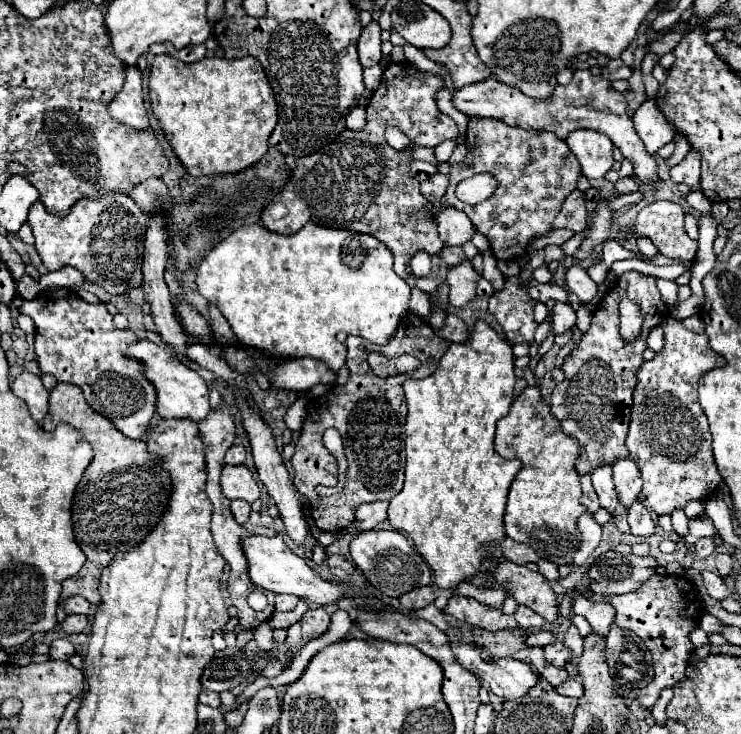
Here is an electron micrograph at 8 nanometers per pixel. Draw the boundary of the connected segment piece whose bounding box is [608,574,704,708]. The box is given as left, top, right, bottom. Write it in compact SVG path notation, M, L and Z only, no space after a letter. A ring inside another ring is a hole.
M654 574L640 586L638 590L622 596L610 596L608 602L614 606L616 616L614 624L622 630L634 632L646 648L652 652L652 666L654 666L654 680L640 690L638 702L646 708L652 708L660 696L660 690L666 686L676 686L684 680L684 670L694 650L690 642L690 632L698 628L698 622L704 614L702 598L696 586L684 576L658 576Z

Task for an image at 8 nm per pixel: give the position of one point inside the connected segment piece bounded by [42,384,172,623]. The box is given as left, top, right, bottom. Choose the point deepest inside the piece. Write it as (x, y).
(112, 511)

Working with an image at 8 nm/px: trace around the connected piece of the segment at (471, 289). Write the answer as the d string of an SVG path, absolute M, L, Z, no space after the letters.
M464 262L460 266L452 266L448 270L448 286L450 286L450 304L456 308L466 306L476 296L476 284L480 274L472 268L472 262Z

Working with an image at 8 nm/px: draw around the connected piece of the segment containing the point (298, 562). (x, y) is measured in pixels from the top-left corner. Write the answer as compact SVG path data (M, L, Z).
M276 534L272 538L268 538L268 536L248 536L248 538L242 540L242 548L244 548L244 554L248 558L250 580L262 590L270 590L274 594L294 594L300 600L304 600L308 604L308 608L338 604L340 598L348 596L344 584L322 578L312 566L308 566L308 562L304 558L296 556L284 544L282 534Z

